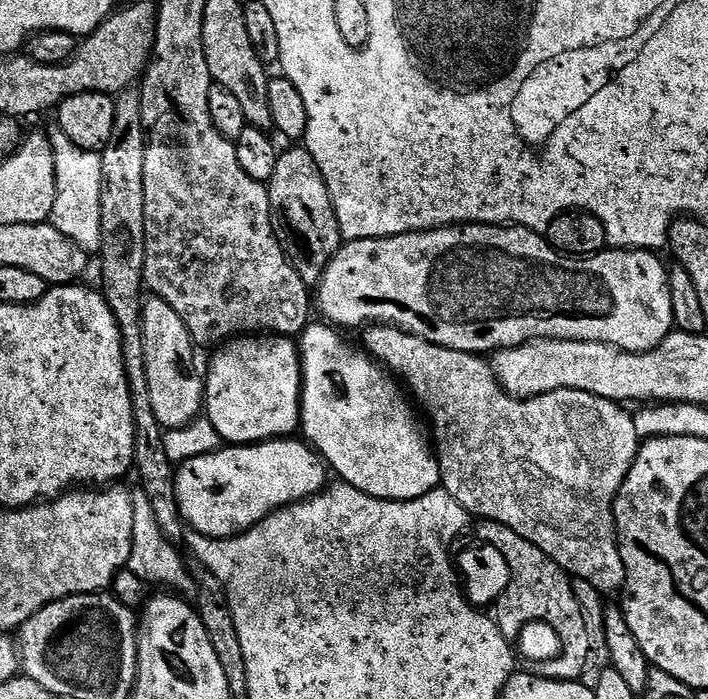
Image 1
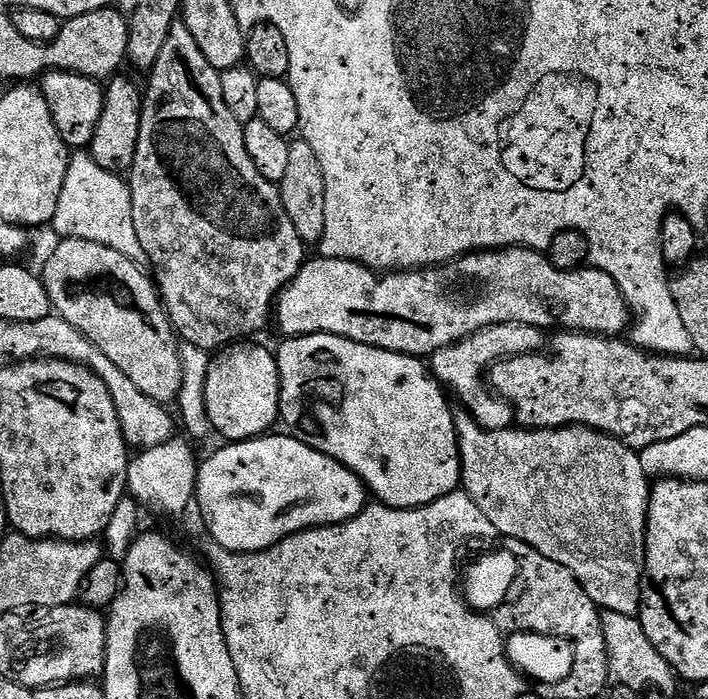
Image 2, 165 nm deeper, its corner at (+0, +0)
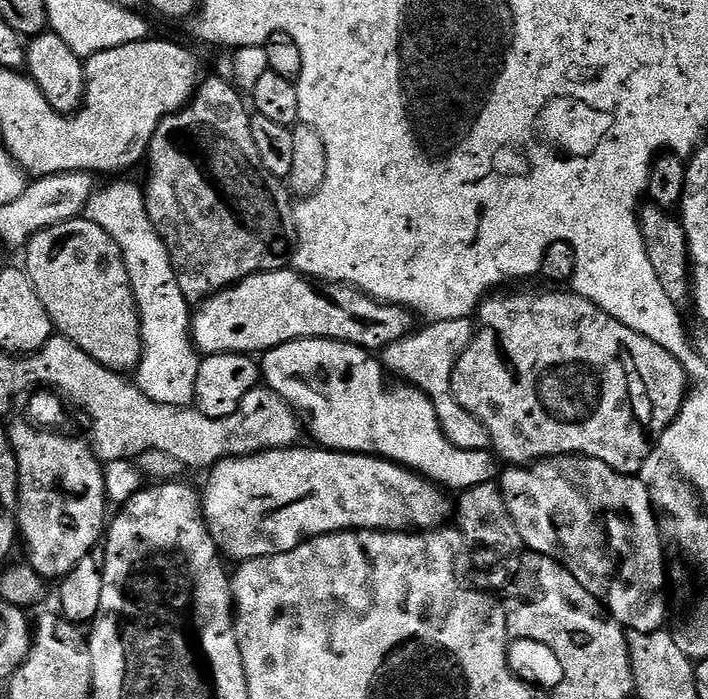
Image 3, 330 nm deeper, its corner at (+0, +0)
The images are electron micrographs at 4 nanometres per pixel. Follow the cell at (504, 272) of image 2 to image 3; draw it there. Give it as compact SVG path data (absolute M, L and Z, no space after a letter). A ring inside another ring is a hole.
M291 267L248 276L199 301L197 308L190 316L190 331L195 351L204 356L215 356L217 352L263 354L291 340L337 340L382 350L414 328L413 313L407 308L383 304L347 284L321 286Z

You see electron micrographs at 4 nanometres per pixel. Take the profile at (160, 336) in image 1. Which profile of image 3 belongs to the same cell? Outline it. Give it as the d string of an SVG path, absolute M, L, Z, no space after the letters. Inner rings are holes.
M81 218L70 222L62 222L58 226L50 226L46 230L42 230L26 245L27 252L28 264L26 263L26 271L28 277L30 282L34 282L34 290L38 290L38 298L42 298L42 306L46 306L46 314L50 314L53 329L67 340L73 340L79 348L86 350L86 354L90 354L90 358L94 358L94 362L102 362L102 366L106 366L111 372L131 373L139 364L140 355L142 355L140 315L134 302L134 290L130 286L130 274L126 270L126 262L122 258L122 250L118 246L118 242L114 242L114 238L110 238L110 234L106 234L106 230L102 230L102 226L90 222L87 218Z

